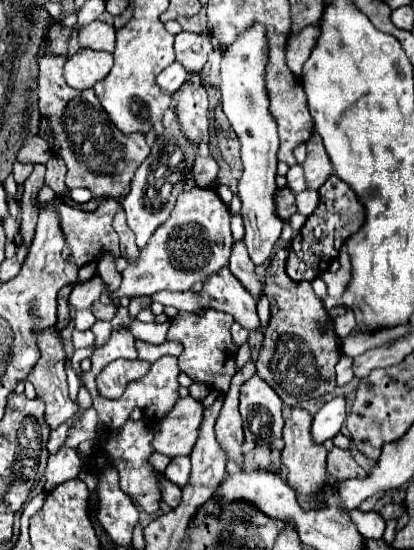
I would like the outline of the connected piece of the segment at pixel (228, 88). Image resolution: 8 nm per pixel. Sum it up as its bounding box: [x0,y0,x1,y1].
[221,23,283,265]

